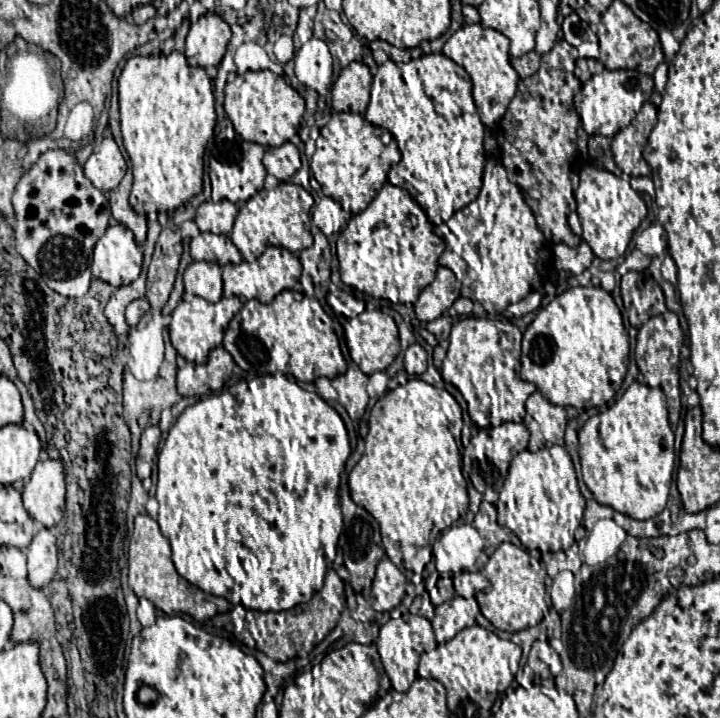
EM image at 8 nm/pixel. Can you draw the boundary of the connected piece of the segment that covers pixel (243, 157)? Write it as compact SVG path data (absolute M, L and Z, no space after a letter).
M226 123L216 135L216 145L210 153L210 181L212 181L212 201L232 201L244 203L248 197L256 195L264 187L266 169L262 165L264 147L252 141L244 141L234 133L232 125Z

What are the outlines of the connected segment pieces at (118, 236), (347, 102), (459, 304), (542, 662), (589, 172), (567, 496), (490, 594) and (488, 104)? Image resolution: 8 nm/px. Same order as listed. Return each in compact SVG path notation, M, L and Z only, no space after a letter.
M110 225L94 247L92 275L108 285L130 285L142 269L142 251L132 231L124 225Z
M354 61L342 69L332 87L332 107L336 111L350 111L364 115L370 101L372 73L366 63Z
M458 297L448 312L449 314L460 315L460 317L464 317L464 315L470 315L470 313L472 313L472 307L474 307L474 305L472 305L472 301L470 301L470 299Z
M547 641L533 643L527 665L542 679L556 677L563 670L559 655Z
M584 167L580 171L580 185L574 191L578 203L578 217L582 223L582 239L592 247L600 259L616 259L624 255L634 229L646 217L646 205L642 197L630 187L626 177L618 177L606 169Z
M552 445L538 453L522 451L512 459L510 473L496 503L498 525L508 527L526 549L558 553L574 543L574 531L582 525L584 505L586 501L578 489L572 459L564 447Z
M502 543L486 563L484 575L488 577L490 585L476 595L476 601L480 605L482 615L492 621L494 627L508 633L516 633L526 627L534 627L542 621L544 609L548 609L545 603L546 571L542 569L538 559L530 557L524 549L512 543Z
M480 23L476 25L462 25L444 45L444 55L462 65L468 75L472 77L474 85L474 101L480 113L480 119L486 127L496 127L514 97L518 89L518 73L510 65L510 55L508 55L508 45L510 41L496 29L486 29Z

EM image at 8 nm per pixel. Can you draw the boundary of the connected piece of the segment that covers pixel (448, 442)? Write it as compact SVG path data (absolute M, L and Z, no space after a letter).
M410 379L406 385L388 391L370 411L366 449L348 475L348 487L352 501L378 521L384 551L400 571L421 574L432 557L432 545L440 531L468 511L461 446L455 434L460 433L462 427L462 410L455 398L422 379Z

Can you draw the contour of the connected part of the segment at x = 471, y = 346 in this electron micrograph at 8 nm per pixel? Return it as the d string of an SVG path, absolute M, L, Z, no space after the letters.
M464 317L452 325L448 355L442 365L442 379L452 383L464 397L468 405L468 415L478 427L498 427L504 422L522 423L524 403L528 395L536 391L536 385L520 379L520 341L522 333L516 325L498 319L480 319L480 317Z

